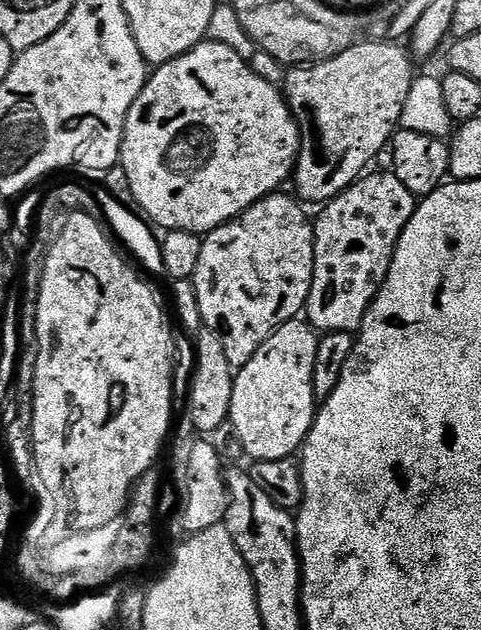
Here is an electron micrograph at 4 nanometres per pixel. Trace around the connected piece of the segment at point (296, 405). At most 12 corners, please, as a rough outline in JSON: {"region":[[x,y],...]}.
{"region":[[282,324],[236,371],[252,461],[294,457],[317,411],[319,336]]}

